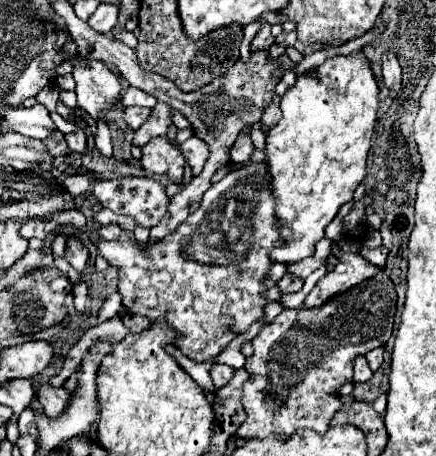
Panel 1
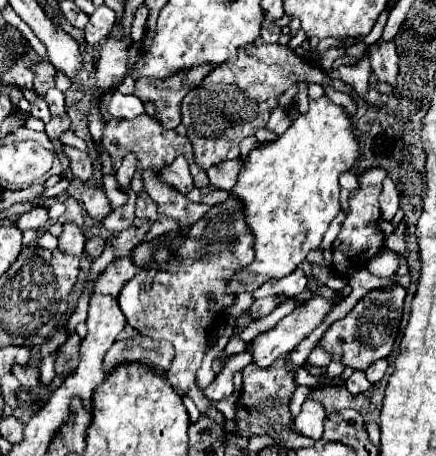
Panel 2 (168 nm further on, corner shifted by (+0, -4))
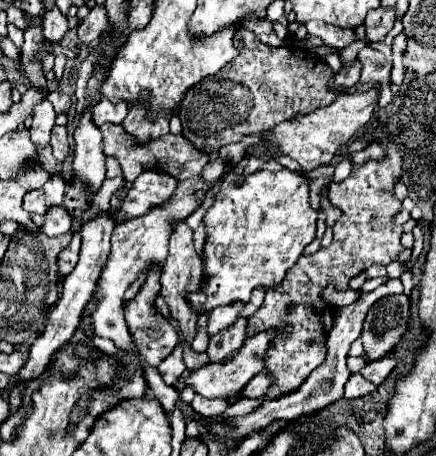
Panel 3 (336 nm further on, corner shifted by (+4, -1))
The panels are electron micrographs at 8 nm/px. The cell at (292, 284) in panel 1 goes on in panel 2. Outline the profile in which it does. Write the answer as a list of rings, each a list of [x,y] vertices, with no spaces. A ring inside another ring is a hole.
[[[265,296],[265,298],[257,298],[257,300],[253,302],[253,306],[249,308],[249,312],[251,312],[255,318],[263,318],[263,316],[271,314],[271,312],[277,308],[277,304],[279,304],[277,296]]]

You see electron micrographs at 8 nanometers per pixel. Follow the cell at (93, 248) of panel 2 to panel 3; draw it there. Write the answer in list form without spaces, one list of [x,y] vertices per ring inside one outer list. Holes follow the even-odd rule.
[[[77,233],[77,235],[73,235],[71,243],[57,257],[57,273],[59,273],[59,277],[67,277],[75,269],[77,257],[79,257],[79,247],[81,247],[81,237]]]

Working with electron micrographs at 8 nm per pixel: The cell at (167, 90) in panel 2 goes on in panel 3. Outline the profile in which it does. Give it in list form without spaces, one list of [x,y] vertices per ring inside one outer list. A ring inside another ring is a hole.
[[[137,105],[137,109],[129,109],[121,127],[137,143],[145,145],[145,143],[169,133],[169,119],[171,117],[165,117],[165,121],[145,121],[145,109],[141,109],[141,105]]]

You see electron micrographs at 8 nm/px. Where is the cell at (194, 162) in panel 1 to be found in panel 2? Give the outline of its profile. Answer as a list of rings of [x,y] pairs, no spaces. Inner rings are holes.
[[[177,156],[175,162],[171,166],[165,166],[161,172],[163,180],[173,184],[173,188],[177,188],[179,192],[189,194],[193,190],[193,176],[189,170],[189,160],[185,156]]]

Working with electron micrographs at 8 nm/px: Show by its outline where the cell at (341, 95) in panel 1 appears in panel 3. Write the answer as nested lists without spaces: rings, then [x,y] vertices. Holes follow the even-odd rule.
[[[257,171],[253,175],[229,173],[229,177],[225,177],[219,191],[215,193],[213,205],[207,209],[203,223],[203,279],[195,293],[185,295],[195,313],[209,313],[217,305],[231,305],[237,301],[247,303],[253,289],[271,289],[281,285],[285,273],[297,263],[305,245],[309,245],[315,239],[317,211],[309,207],[309,181],[299,171]]]

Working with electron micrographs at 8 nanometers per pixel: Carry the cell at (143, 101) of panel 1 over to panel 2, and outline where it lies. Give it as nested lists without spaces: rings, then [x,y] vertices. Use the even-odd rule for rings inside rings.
[[[121,92],[113,94],[107,110],[113,118],[135,118],[145,112],[143,102],[137,96],[123,96]]]

